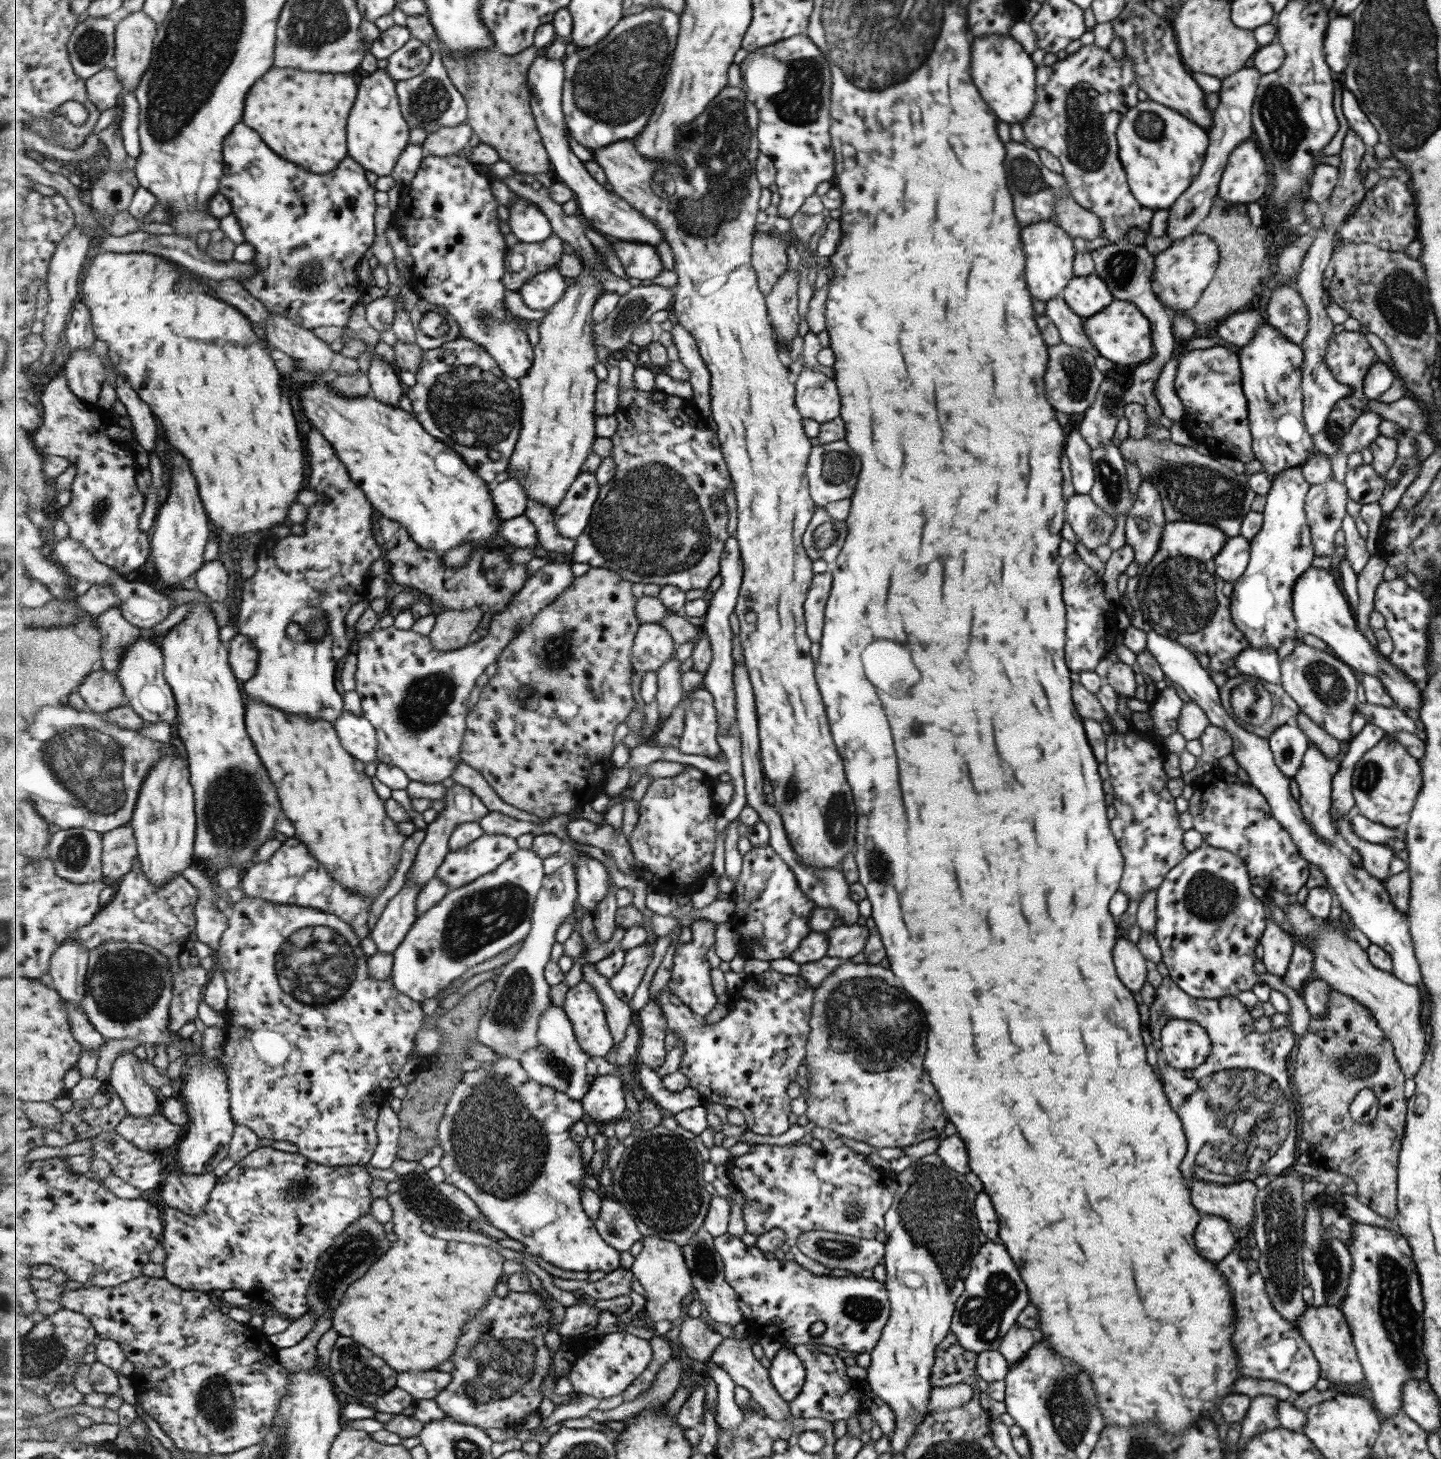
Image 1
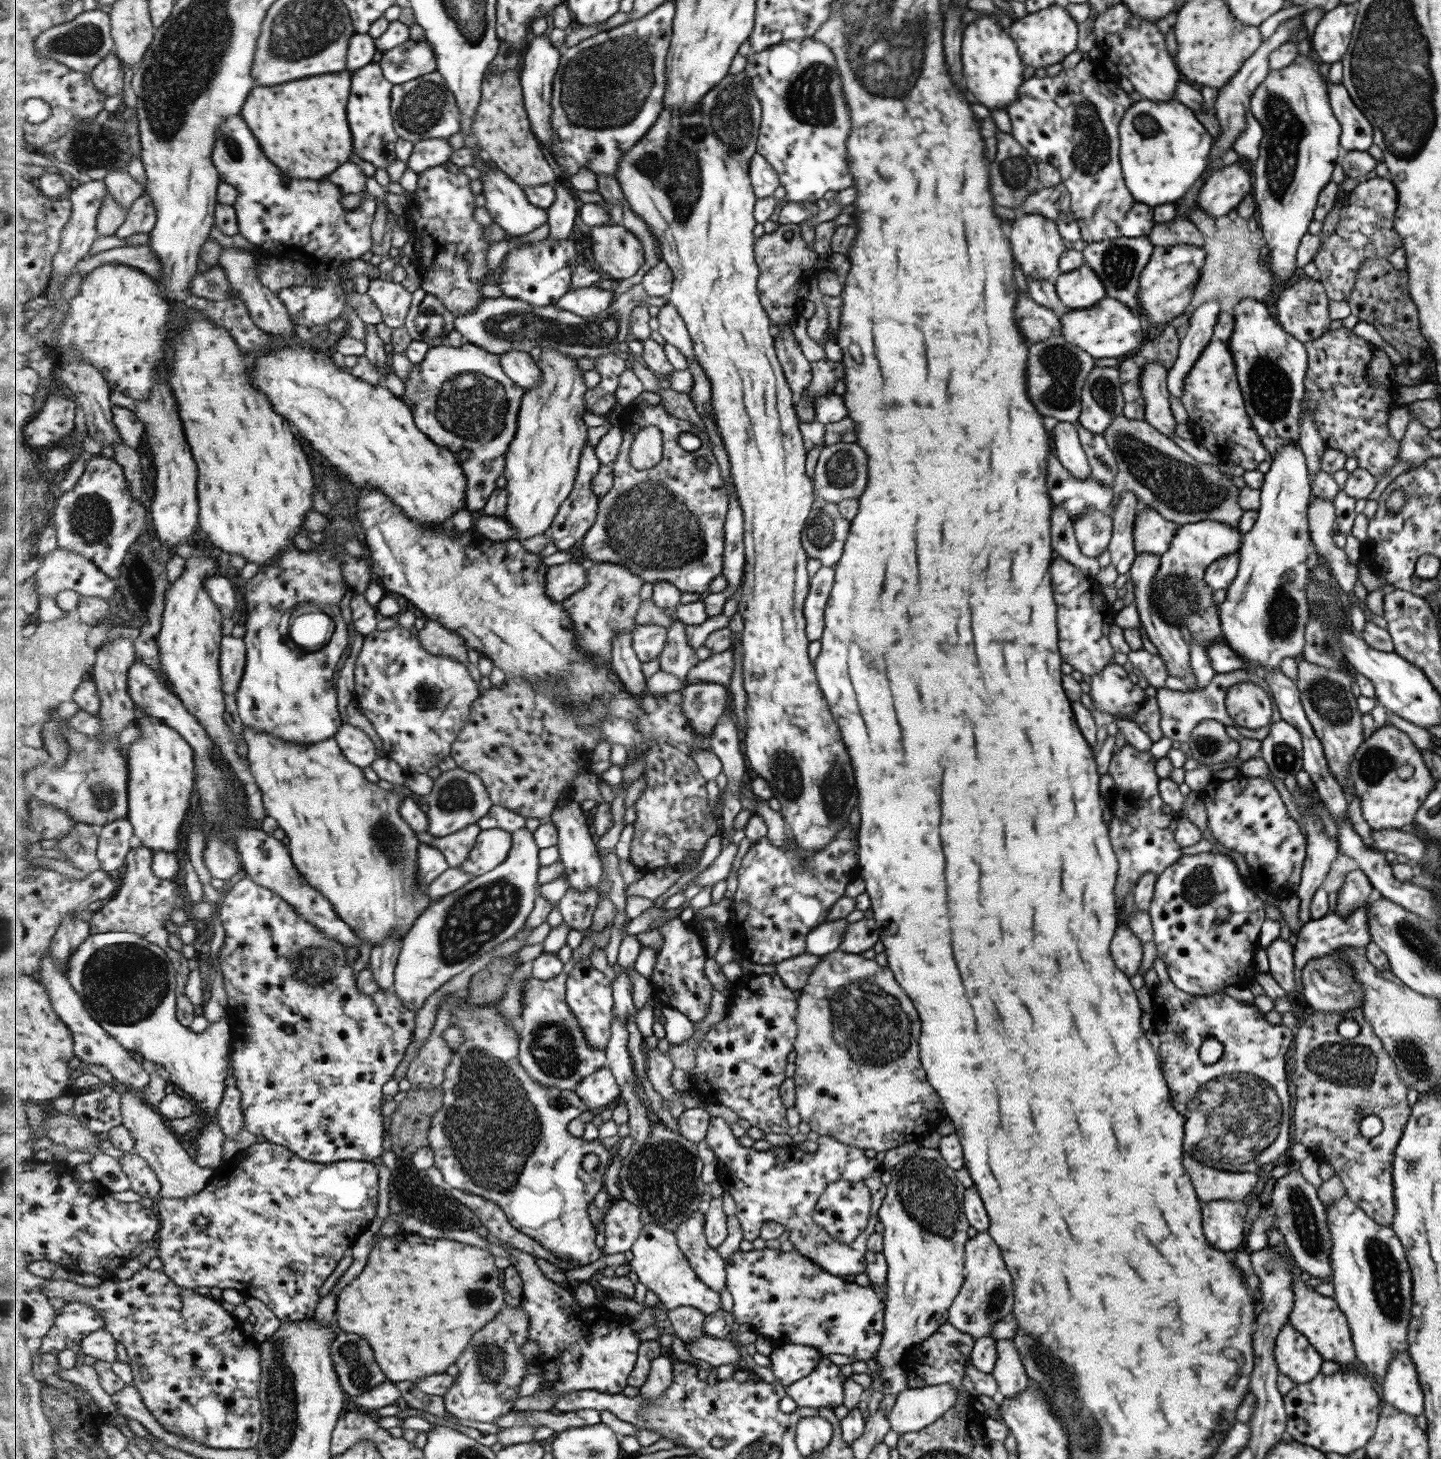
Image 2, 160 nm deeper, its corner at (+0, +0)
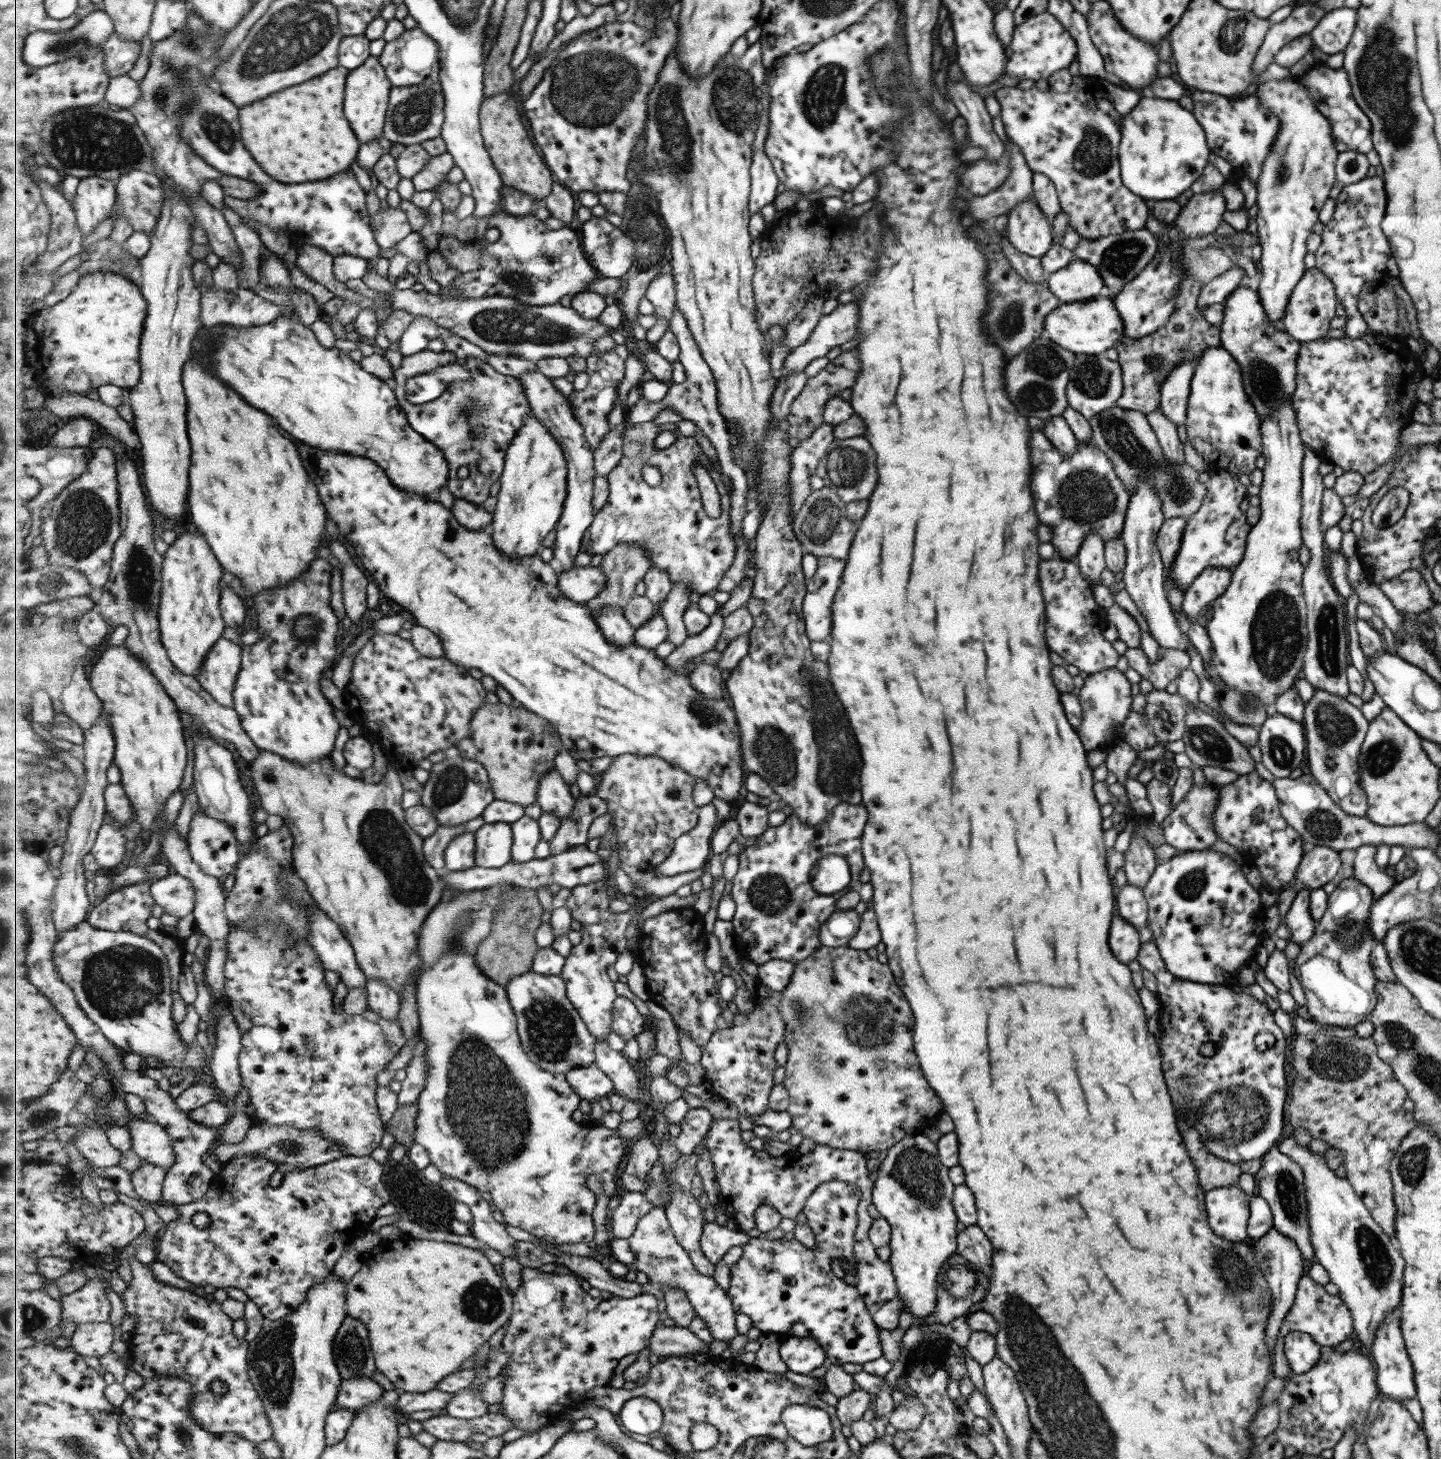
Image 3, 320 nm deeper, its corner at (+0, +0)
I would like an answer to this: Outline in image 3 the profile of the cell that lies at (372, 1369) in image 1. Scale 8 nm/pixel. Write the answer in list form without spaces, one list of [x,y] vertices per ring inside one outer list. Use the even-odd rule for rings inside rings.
[[[353,1316],[346,1318],[335,1339],[334,1353],[343,1379],[373,1376],[375,1356],[369,1342],[369,1330],[361,1320]]]

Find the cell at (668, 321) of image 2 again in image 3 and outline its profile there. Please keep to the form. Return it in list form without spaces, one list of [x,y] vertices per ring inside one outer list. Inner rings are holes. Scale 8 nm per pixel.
[[[661,273],[658,277],[655,277],[646,294],[646,298],[656,308],[656,314],[668,321],[667,331],[670,329],[670,320],[674,308],[678,307],[676,287],[677,284],[673,273]]]

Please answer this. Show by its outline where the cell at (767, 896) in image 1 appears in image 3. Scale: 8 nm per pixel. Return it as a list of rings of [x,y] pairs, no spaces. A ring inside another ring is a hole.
[[[841,801],[831,815],[819,824],[802,823],[797,815],[786,816],[779,826],[770,826],[755,844],[739,854],[739,866],[731,873],[731,895],[737,908],[731,921],[734,936],[743,946],[741,955],[757,966],[770,960],[796,963],[807,959],[819,947],[819,928],[837,910],[836,902],[843,893],[858,886],[858,873],[864,867],[861,834],[867,820],[865,807]],[[826,854],[838,854],[848,862],[850,883],[833,894],[819,894],[809,884],[813,863]]]

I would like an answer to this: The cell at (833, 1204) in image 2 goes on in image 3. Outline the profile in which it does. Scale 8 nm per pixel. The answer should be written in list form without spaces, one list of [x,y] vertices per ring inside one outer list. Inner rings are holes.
[[[840,1181],[822,1183],[808,1197],[803,1209],[807,1226],[815,1240],[814,1249],[805,1248],[795,1239],[769,1240],[761,1235],[749,1239],[749,1244],[742,1247],[742,1257],[730,1268],[731,1286],[728,1295],[732,1298],[737,1315],[747,1314],[753,1320],[754,1327],[761,1333],[775,1333],[782,1338],[813,1337],[827,1353],[827,1362],[836,1365],[845,1362],[862,1365],[882,1355],[877,1326],[867,1313],[858,1286],[847,1285],[831,1271],[832,1261],[839,1254],[855,1254],[860,1194],[857,1186],[853,1184]]]

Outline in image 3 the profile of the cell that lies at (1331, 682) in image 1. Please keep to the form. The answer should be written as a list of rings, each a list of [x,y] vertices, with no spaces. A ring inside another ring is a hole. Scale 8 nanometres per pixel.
[[[1316,688],[1312,698],[1303,706],[1302,730],[1306,754],[1304,770],[1345,814],[1365,817],[1367,803],[1359,782],[1357,757],[1368,730],[1367,720],[1345,699],[1331,696],[1328,692]]]

